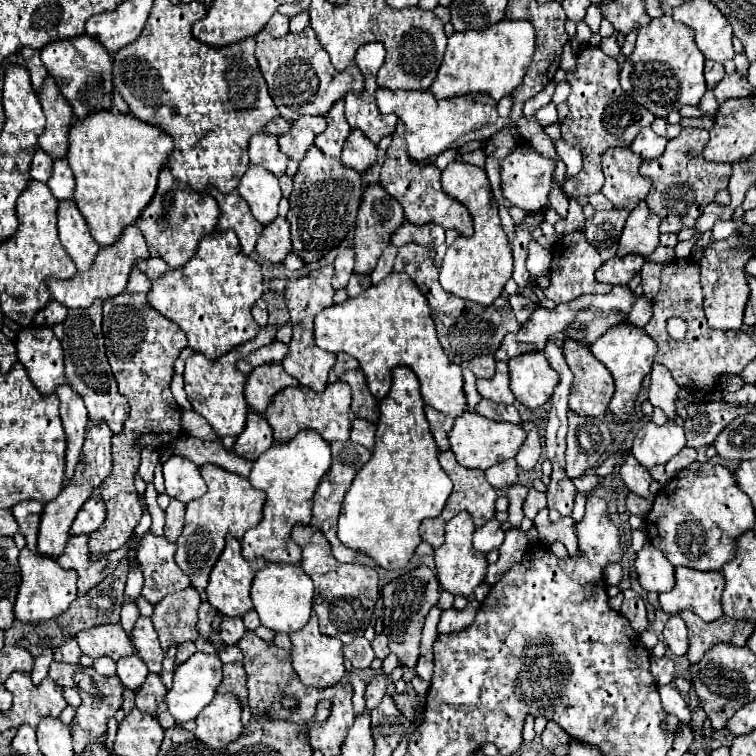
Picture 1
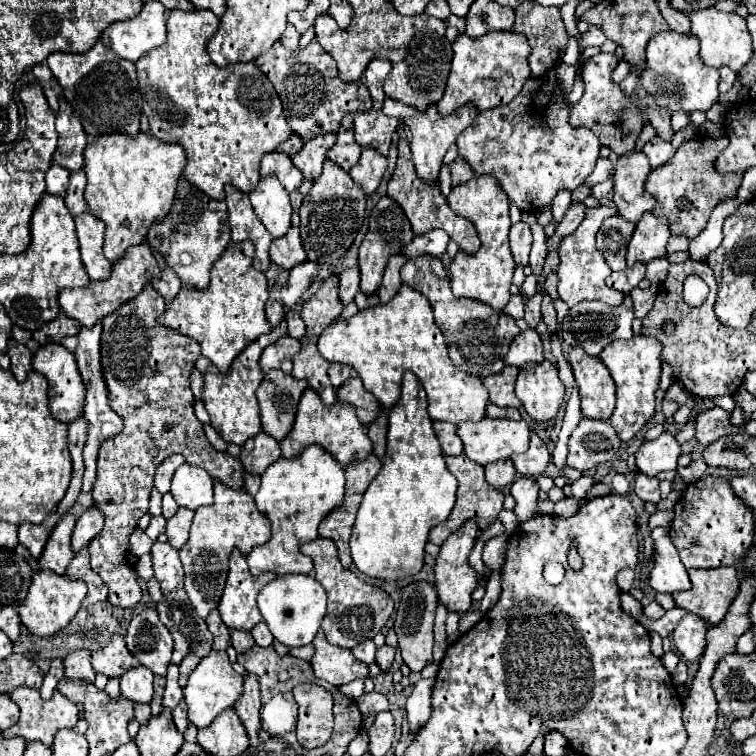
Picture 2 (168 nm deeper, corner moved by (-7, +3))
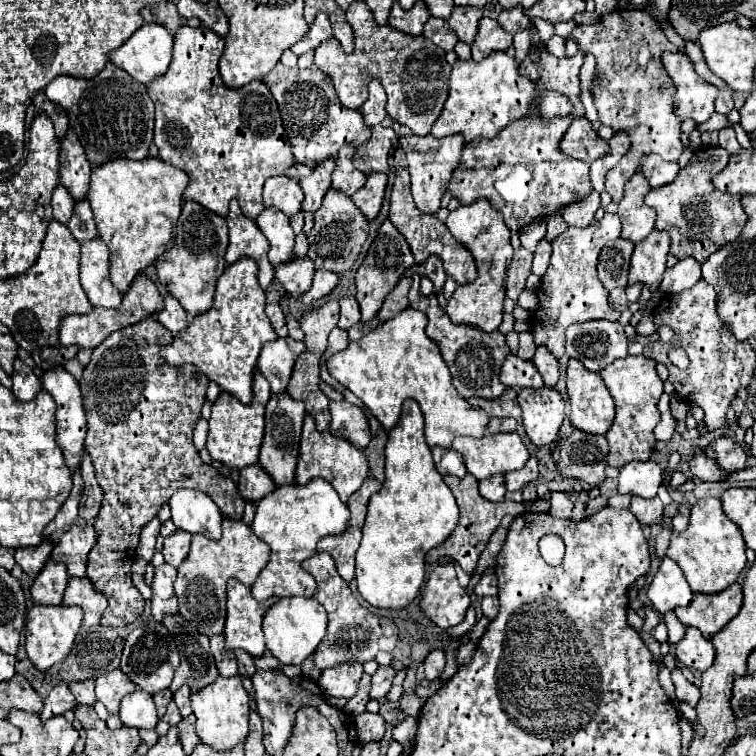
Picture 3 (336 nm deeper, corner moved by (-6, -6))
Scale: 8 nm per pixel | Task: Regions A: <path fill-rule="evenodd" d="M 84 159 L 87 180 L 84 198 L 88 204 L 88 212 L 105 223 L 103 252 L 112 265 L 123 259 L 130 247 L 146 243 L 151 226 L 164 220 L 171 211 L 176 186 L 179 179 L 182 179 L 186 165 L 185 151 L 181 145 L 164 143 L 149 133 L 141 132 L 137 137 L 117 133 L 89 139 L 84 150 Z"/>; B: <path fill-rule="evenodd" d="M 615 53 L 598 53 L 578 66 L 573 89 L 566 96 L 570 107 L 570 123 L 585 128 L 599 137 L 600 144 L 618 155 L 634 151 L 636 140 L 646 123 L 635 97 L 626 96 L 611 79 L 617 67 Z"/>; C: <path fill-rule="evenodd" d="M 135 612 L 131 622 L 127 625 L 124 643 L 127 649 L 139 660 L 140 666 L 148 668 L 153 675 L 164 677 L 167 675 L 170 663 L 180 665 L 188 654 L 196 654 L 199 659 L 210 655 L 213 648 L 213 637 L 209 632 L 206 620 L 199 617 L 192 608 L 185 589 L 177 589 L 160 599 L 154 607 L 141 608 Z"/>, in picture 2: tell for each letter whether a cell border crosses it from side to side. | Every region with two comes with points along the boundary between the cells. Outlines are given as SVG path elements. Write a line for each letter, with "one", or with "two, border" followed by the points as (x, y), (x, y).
A: one
B: two, border (582, 65), (583, 91), (579, 99), (571, 106)
C: two, border (154, 607), (158, 619), (168, 629), (172, 637), (172, 662)

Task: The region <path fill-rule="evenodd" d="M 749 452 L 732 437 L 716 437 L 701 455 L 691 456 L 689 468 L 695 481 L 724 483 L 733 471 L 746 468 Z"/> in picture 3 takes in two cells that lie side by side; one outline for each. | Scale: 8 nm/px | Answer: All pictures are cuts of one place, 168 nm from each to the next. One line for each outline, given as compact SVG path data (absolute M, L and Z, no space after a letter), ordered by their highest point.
M716 437L706 447L703 453L715 460L715 464L728 472L730 475L733 471L746 468L749 452L744 451L744 447L732 437Z
M703 452L701 455L691 456L689 460L689 468L694 475L695 481L710 482L718 481L724 483L729 480L728 472L723 472L719 465L715 464L715 460L711 460Z

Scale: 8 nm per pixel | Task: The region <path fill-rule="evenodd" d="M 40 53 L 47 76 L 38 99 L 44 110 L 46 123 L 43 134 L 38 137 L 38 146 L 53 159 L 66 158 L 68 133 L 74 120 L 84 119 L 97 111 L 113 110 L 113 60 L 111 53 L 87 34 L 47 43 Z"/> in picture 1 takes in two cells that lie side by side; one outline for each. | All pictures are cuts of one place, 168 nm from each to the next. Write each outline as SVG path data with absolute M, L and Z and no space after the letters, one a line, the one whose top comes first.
M87 34L68 39L58 39L47 43L40 50L41 61L49 74L60 87L62 94L68 99L74 120L84 119L90 113L113 110L111 71L113 60L111 53L98 40Z
M49 74L43 81L38 99L46 119L43 134L38 137L39 149L53 159L66 158L68 133L74 122L72 107Z

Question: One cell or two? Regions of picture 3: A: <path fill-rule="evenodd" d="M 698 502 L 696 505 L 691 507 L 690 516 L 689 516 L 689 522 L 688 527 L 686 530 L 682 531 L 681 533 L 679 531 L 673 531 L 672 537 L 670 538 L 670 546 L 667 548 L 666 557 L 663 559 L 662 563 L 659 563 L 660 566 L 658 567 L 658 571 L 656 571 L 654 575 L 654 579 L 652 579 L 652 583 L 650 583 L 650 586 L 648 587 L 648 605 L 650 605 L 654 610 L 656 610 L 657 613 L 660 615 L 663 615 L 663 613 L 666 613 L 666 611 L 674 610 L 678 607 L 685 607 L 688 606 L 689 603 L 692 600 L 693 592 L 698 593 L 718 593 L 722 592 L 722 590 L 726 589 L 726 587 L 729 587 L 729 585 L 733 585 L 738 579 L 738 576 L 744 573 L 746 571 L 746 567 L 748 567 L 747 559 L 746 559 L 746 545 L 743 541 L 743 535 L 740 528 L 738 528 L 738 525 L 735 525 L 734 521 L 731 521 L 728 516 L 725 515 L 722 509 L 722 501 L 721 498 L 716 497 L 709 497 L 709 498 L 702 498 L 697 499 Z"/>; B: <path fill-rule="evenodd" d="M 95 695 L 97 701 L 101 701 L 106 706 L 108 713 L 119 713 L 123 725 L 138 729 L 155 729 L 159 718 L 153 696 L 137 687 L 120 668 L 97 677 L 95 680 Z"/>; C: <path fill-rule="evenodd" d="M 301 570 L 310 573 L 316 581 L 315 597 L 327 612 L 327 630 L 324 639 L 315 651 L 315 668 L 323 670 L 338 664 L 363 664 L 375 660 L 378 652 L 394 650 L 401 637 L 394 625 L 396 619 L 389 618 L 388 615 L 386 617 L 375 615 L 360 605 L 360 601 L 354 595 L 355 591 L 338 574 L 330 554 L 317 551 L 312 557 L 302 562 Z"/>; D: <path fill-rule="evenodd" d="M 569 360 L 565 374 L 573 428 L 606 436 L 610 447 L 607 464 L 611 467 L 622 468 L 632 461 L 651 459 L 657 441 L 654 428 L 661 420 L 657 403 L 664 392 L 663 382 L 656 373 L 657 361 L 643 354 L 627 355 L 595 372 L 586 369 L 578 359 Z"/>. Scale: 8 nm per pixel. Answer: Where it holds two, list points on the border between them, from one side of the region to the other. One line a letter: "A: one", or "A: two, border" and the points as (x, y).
A: two, border (666, 556), (669, 556), (679, 566), (692, 592)
B: two, border (138, 688), (128, 692), (120, 700), (119, 712)
C: one
D: two, border (599, 371), (601, 379), (614, 403), (614, 418), (605, 434)

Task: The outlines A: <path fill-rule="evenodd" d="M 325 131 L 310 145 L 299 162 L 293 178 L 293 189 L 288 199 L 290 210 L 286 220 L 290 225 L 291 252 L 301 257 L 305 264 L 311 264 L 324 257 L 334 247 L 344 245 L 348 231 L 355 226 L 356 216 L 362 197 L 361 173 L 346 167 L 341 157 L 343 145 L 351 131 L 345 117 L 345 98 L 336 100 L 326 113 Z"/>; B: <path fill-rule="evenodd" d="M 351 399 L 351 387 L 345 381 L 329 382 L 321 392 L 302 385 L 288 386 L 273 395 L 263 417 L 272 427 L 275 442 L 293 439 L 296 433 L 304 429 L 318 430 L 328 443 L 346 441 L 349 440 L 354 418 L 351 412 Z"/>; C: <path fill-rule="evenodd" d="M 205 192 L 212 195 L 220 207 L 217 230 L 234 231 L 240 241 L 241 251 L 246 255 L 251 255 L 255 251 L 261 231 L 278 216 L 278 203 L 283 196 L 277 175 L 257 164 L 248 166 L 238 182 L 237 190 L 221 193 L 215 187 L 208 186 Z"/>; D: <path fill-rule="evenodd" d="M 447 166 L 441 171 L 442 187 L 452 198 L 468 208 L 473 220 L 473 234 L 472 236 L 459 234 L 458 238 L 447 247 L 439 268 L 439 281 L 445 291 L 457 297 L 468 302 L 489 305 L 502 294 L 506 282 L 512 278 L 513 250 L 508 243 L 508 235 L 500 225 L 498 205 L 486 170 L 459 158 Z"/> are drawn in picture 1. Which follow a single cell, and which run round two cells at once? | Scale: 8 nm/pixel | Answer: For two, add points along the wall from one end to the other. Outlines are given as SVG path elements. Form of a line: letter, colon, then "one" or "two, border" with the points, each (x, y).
A: two, border (312, 144), (324, 154), (338, 158)
B: one
C: two, border (237, 190), (236, 192), (248, 205), (249, 211), (264, 225)
D: one

